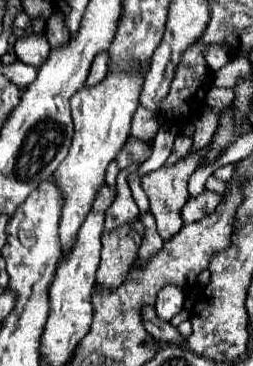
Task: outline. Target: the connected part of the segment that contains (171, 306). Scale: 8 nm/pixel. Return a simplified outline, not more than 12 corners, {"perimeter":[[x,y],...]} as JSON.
{"perimeter":[[176,284],[158,292],[156,314],[170,320],[182,310],[184,292]]}

